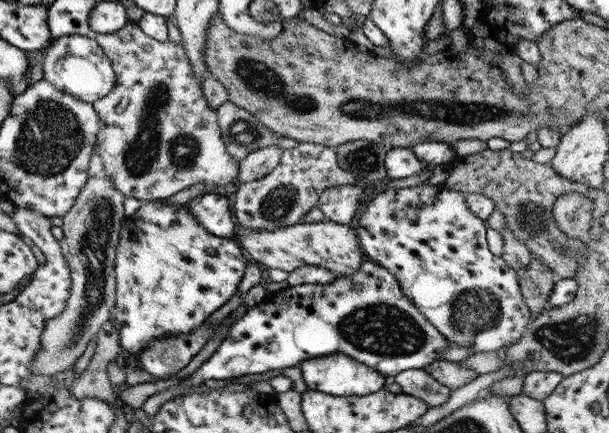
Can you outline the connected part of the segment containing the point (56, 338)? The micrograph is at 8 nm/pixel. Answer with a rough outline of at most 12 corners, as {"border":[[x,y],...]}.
{"border":[[89,177],[61,217],[65,310],[30,375],[73,365],[114,306],[124,196]]}

